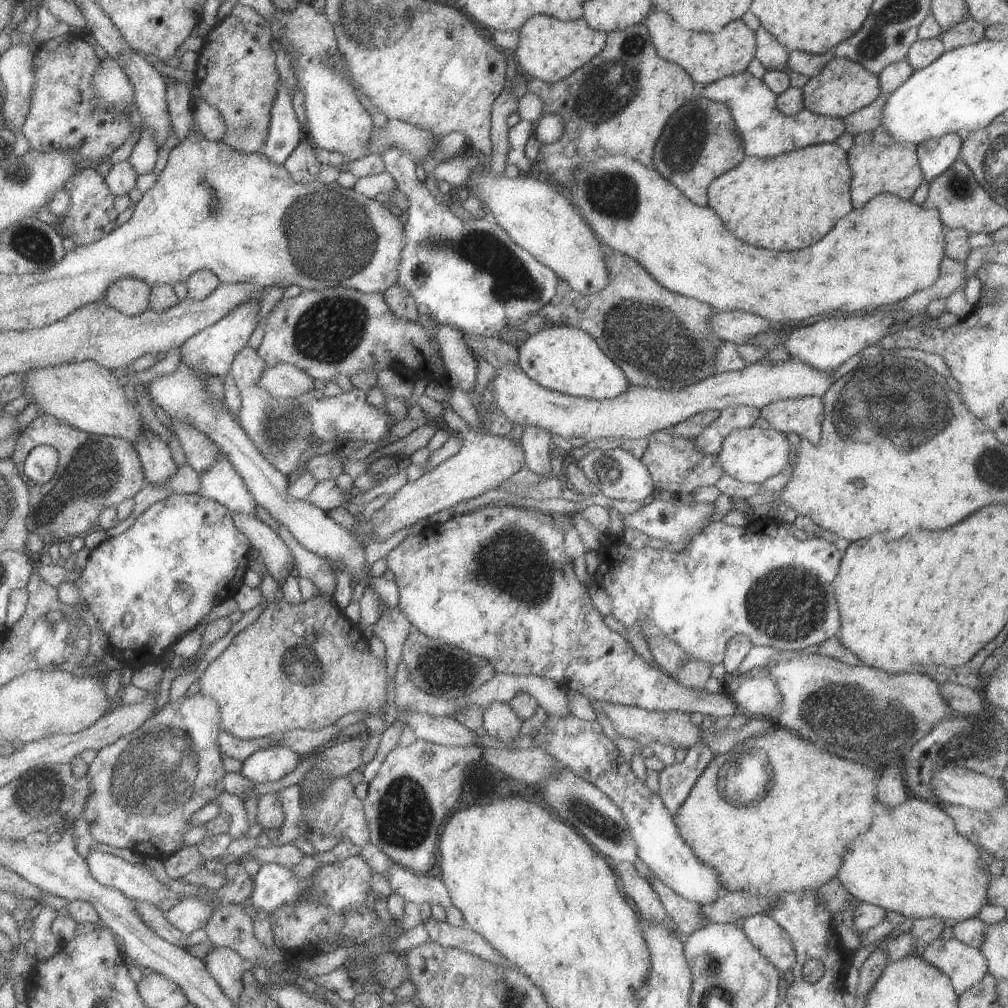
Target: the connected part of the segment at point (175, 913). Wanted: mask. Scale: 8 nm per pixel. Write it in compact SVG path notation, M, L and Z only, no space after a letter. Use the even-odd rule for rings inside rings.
M183 897L172 908L164 910L164 917L187 936L197 928L204 928L213 911L214 906L209 901Z

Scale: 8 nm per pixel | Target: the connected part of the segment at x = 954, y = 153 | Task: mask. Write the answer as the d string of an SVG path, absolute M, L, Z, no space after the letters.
M947 133L916 144L916 157L928 184L959 158L961 143L962 134Z

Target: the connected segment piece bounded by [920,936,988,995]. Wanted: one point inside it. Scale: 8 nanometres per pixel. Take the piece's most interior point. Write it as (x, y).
(964, 965)

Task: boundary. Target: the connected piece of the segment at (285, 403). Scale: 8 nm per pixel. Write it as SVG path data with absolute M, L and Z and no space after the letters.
M244 347L233 356L230 365L230 373L240 396L239 427L249 436L253 446L262 458L265 458L275 470L288 475L295 470L301 454L313 446L314 439L310 432L310 420L308 414L295 406L295 399L271 398L263 388L257 386L259 374L263 372L265 362L257 355L253 348Z

